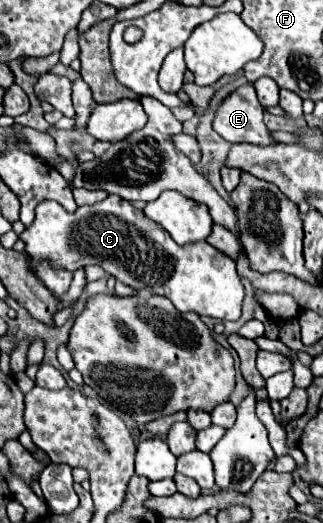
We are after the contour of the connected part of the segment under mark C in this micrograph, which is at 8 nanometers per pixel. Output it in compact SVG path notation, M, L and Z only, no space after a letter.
M107 196L99 204L81 206L73 214L65 212L57 202L41 202L35 222L19 238L25 240L25 252L35 262L47 258L71 272L79 266L99 264L107 274L135 290L151 290L169 298L179 312L193 310L199 316L217 320L239 320L241 316L245 288L229 256L217 252L207 242L179 246L143 210L119 196Z

